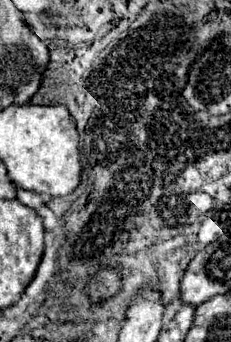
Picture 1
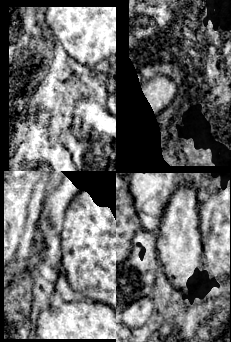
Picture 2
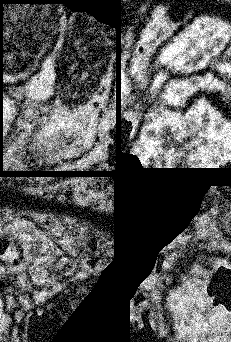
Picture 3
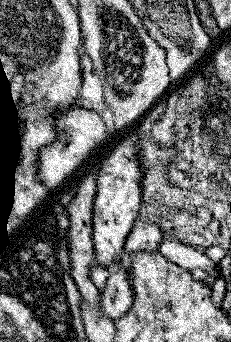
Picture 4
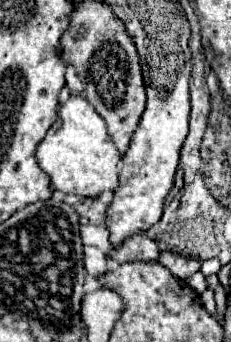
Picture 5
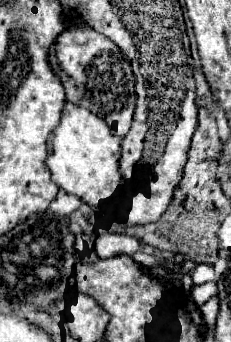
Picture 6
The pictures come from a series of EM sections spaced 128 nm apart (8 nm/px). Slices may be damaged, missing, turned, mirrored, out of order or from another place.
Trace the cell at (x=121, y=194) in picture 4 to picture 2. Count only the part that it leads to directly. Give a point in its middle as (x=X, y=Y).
(x=177, y=242)

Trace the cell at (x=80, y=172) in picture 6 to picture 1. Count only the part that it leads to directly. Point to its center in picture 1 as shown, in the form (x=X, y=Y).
(x=40, y=144)

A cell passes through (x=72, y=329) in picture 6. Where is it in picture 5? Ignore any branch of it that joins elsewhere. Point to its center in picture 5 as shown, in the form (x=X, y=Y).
(x=100, y=309)

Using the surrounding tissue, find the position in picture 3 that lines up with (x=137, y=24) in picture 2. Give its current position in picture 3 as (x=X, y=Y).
(x=78, y=241)

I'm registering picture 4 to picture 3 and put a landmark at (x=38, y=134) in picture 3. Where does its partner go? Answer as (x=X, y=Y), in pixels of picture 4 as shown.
(x=124, y=110)

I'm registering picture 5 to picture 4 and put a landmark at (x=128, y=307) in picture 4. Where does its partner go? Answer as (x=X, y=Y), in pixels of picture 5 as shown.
(x=134, y=313)

